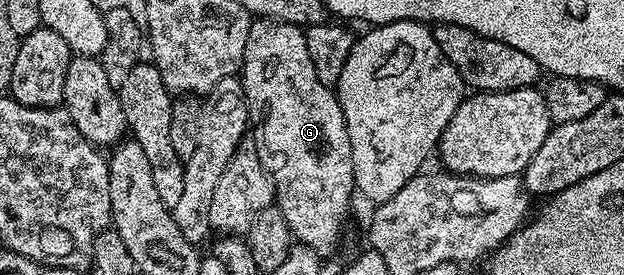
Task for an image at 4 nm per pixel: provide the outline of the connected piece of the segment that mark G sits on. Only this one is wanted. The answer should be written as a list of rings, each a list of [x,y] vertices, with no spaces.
[[[255,19],[248,30],[240,79],[246,104],[250,107],[252,139],[262,165],[274,181],[276,207],[284,214],[293,239],[310,245],[319,257],[326,258],[342,236],[342,227],[350,216],[350,203],[356,197],[354,167],[340,102],[332,89],[316,78],[316,66],[312,66],[312,58],[308,56],[305,31],[296,24]]]

